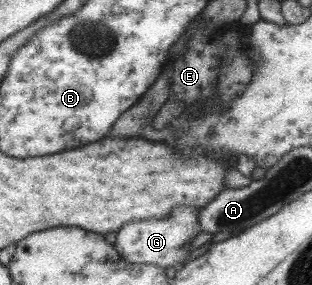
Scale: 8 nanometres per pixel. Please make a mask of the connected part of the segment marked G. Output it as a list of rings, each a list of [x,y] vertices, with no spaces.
[[[174,207],[168,212],[168,217],[160,221],[136,221],[126,223],[116,233],[113,249],[128,263],[152,263],[152,265],[166,269],[166,267],[179,268],[177,264],[184,263],[189,250],[184,250],[186,243],[200,232],[198,226],[198,211],[196,207]]]

